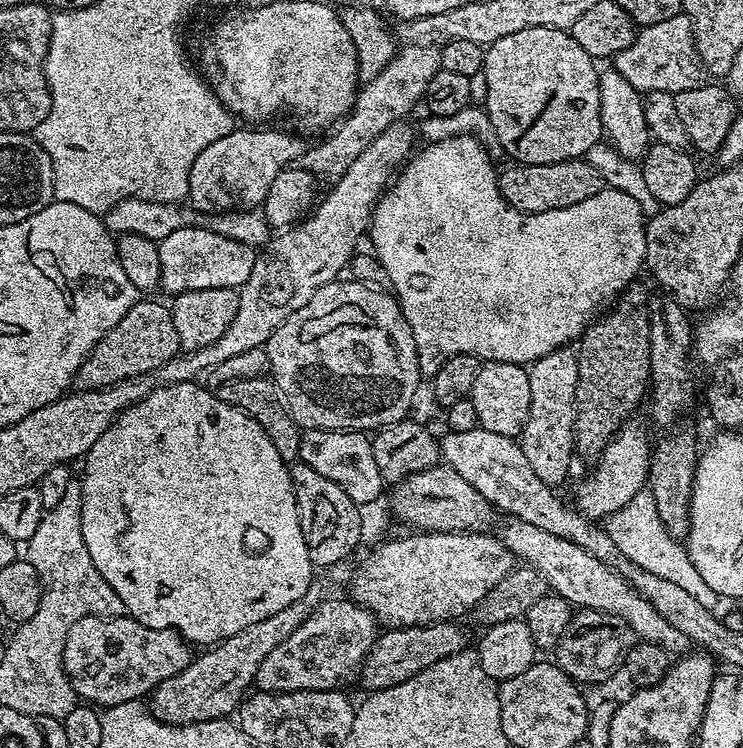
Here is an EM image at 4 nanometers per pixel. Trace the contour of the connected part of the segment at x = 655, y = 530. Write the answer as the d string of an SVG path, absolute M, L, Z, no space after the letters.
M647 490L634 494L630 502L626 502L617 512L610 514L606 518L606 531L618 546L618 550L632 564L636 564L642 570L650 570L650 574L658 574L658 578L666 578L669 582L674 582L677 586L682 586L682 590L687 590L691 596L702 606L715 609L718 597L710 586L706 586L702 574L694 570L694 562L690 562L687 551L682 550L679 539L673 538L662 526L662 518L658 518L658 510L654 507L654 498Z

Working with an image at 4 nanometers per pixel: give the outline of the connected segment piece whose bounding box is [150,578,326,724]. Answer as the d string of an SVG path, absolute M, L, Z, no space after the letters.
M320 578L313 579L306 594L302 594L298 602L290 602L286 610L278 610L278 614L270 614L270 618L254 622L254 626L246 626L246 630L238 630L238 634L201 651L204 653L201 656L199 653L192 664L182 670L182 674L166 678L156 687L156 691L151 693L152 715L164 724L193 724L231 717L239 709L246 693L253 687L258 666L262 666L266 654L270 654L274 646L288 638L324 599L326 592L323 582Z

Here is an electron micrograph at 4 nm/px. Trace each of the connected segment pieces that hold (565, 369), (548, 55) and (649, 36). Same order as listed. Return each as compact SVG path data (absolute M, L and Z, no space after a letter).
M568 346L559 348L527 365L527 369L530 378L530 414L518 443L522 454L526 454L526 462L530 462L530 470L534 470L542 482L560 486L572 468L572 456L576 452L576 352Z
M527 28L518 30L514 34L506 34L506 38L498 38L498 42L487 45L484 53L484 70L486 74L486 100L483 107L488 113L488 121L492 129L496 131L497 145L512 155L513 161L521 164L549 164L550 162L562 162L563 160L579 160L587 157L590 146L601 143L605 135L602 118L599 112L599 82L601 73L596 70L597 61L578 42L574 42L571 31L563 28Z
M683 14L666 18L666 22L643 25L637 31L634 42L615 56L614 69L641 94L654 90L666 90L673 94L694 90L706 80L706 69L696 49L692 20Z

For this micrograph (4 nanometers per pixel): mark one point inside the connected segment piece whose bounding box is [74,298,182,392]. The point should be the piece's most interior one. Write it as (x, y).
(143, 340)

